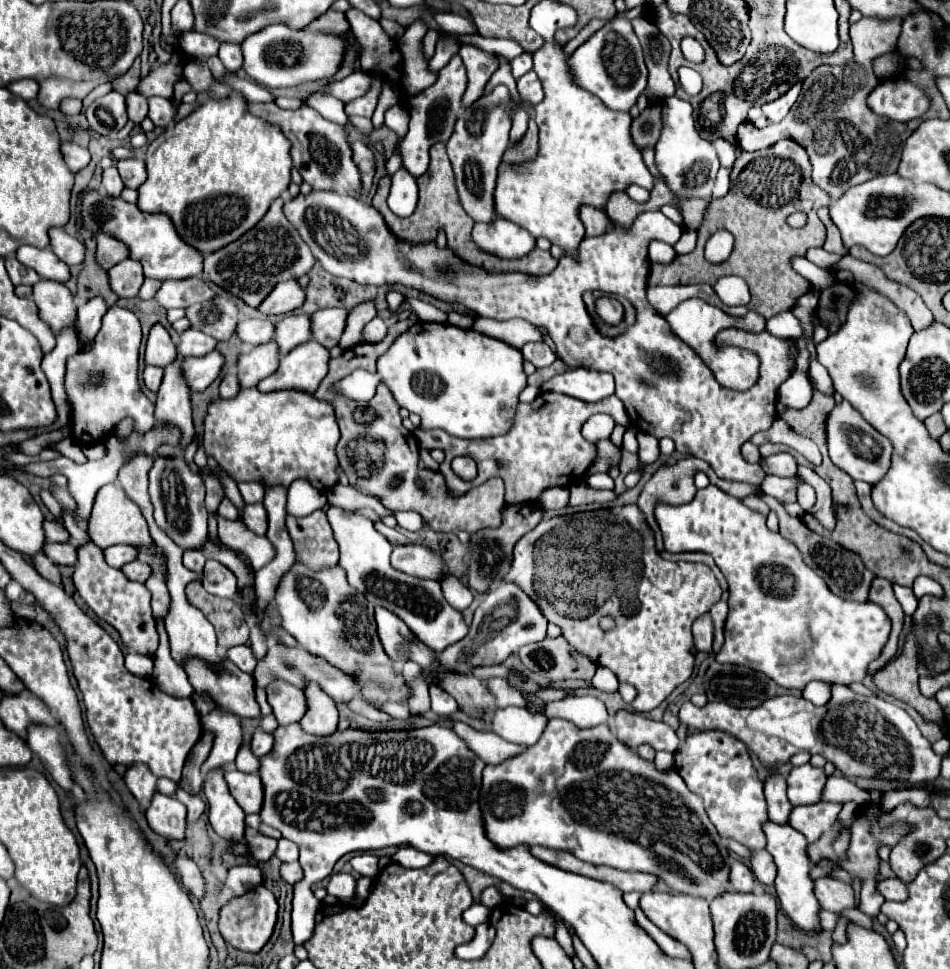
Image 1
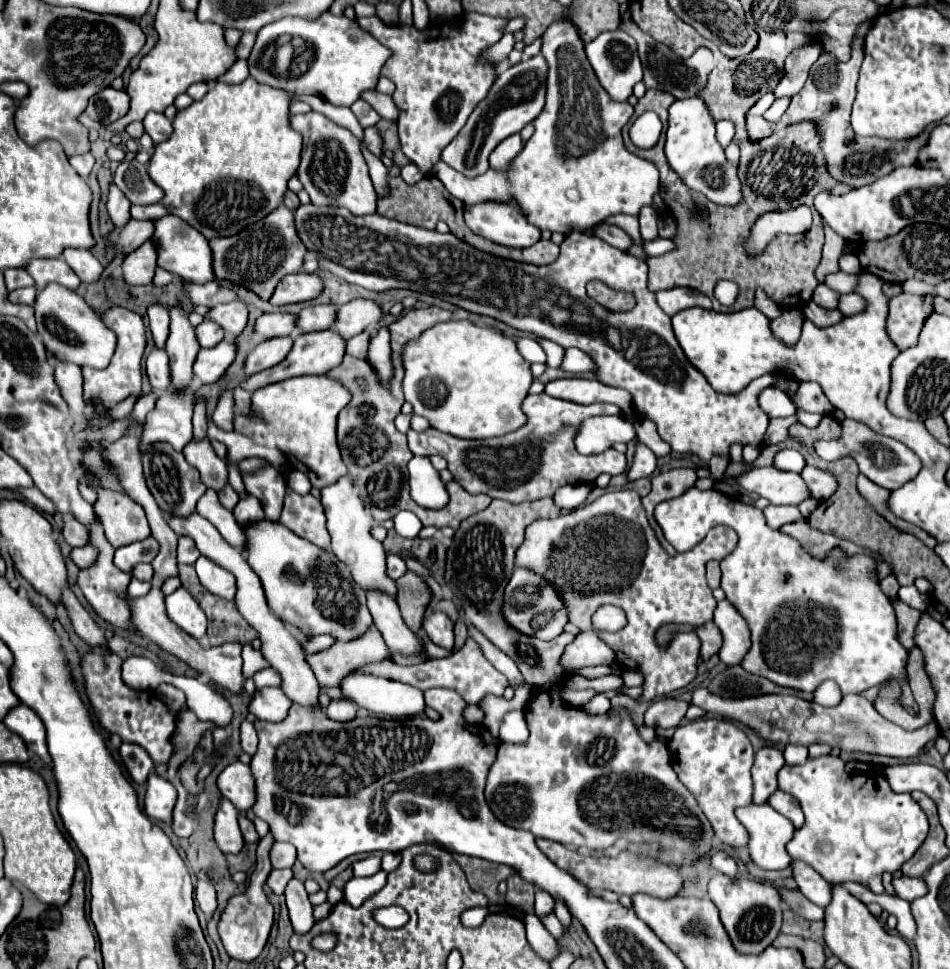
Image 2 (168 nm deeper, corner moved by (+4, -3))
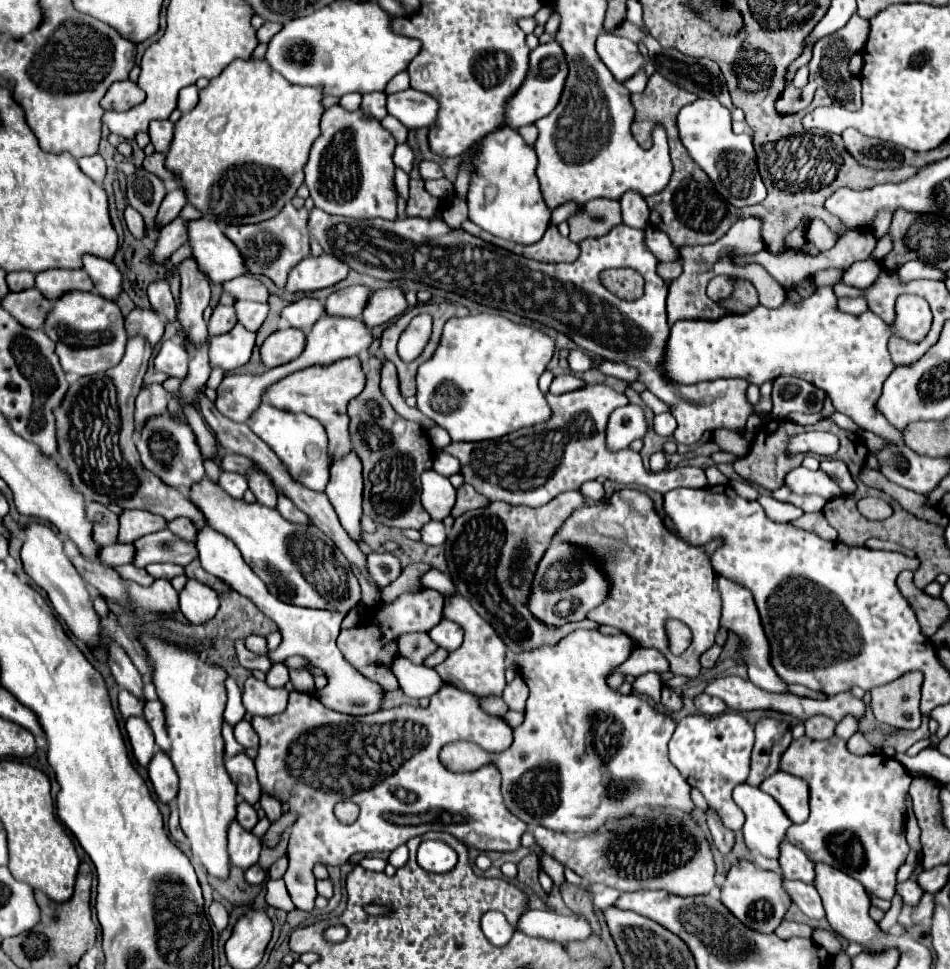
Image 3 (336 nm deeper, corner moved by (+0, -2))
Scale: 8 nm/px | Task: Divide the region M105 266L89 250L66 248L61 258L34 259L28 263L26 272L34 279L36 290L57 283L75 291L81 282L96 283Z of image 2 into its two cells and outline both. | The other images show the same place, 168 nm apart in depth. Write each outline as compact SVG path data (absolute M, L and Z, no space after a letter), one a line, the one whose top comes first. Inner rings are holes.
M66 248L61 259L78 275L81 282L96 283L100 281L105 266L89 250Z
M61 258L34 259L28 263L26 272L34 279L37 291L45 289L50 283L57 283L75 291L81 284L78 275Z

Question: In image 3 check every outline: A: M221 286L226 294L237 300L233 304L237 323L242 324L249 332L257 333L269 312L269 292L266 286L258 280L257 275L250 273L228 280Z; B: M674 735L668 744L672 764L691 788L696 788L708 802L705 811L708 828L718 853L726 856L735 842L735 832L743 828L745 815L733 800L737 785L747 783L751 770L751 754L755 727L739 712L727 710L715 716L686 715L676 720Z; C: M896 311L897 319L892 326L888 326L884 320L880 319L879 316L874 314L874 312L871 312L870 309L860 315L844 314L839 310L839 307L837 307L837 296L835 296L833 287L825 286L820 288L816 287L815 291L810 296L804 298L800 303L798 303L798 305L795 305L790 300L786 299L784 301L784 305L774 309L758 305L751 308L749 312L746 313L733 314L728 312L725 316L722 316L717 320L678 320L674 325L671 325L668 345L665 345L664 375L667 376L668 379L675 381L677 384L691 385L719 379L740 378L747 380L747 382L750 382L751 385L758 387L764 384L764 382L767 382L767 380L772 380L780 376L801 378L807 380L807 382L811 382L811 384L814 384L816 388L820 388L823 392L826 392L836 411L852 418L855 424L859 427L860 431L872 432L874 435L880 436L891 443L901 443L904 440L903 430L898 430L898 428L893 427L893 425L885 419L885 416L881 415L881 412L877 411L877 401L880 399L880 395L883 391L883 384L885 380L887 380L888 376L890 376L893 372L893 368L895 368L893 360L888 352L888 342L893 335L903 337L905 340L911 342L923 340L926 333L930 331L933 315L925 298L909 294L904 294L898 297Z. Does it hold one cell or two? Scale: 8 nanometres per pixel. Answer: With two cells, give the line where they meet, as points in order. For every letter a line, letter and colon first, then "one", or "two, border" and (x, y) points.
A: two, border (237, 301), (244, 299), (266, 303)
B: two, border (708, 807), (720, 820), (734, 833)
C: one

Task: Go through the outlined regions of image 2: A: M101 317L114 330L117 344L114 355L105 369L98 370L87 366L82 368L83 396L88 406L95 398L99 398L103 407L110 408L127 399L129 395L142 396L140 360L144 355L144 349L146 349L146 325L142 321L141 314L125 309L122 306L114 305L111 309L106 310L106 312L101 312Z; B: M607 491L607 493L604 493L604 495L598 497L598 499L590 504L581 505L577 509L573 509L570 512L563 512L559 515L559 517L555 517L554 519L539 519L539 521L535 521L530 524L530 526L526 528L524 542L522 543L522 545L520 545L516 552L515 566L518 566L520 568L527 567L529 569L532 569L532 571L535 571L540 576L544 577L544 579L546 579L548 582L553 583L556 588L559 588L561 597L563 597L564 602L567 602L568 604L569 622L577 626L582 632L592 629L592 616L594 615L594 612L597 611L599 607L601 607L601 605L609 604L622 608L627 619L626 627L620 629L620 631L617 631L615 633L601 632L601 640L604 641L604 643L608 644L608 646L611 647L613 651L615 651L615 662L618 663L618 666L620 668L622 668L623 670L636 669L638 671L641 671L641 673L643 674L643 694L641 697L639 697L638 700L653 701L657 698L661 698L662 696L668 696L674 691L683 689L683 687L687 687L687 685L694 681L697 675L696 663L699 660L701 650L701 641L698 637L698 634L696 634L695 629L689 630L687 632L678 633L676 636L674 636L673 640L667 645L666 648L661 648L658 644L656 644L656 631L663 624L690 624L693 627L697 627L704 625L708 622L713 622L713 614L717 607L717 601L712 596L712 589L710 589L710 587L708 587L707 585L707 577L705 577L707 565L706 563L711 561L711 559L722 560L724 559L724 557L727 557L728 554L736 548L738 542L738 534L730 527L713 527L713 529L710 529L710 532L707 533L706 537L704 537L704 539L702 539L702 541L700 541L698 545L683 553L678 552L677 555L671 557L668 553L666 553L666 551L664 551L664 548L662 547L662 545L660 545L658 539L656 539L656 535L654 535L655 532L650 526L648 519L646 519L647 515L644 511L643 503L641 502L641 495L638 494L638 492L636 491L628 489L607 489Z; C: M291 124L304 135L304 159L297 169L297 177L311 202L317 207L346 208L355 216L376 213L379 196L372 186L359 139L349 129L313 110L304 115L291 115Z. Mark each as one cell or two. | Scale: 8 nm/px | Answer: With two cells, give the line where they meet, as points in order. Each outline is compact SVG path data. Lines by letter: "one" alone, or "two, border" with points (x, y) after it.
A: one
B: one
C: one

